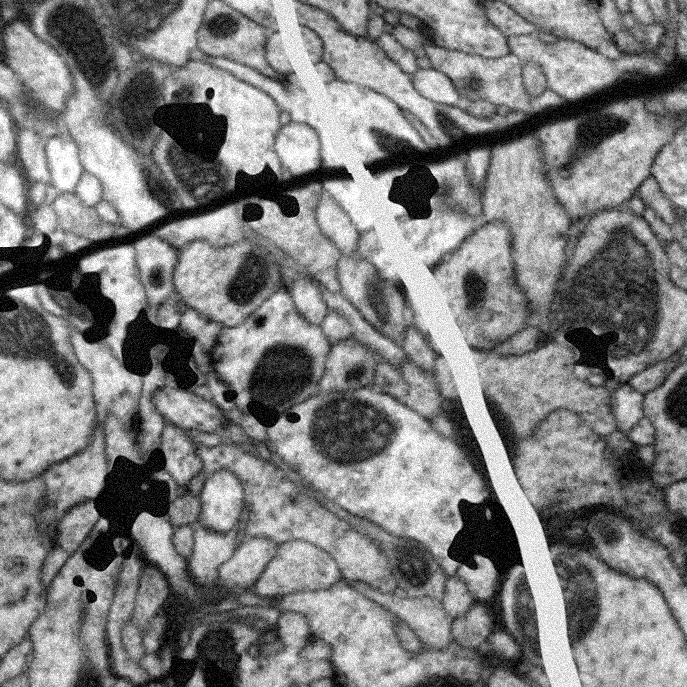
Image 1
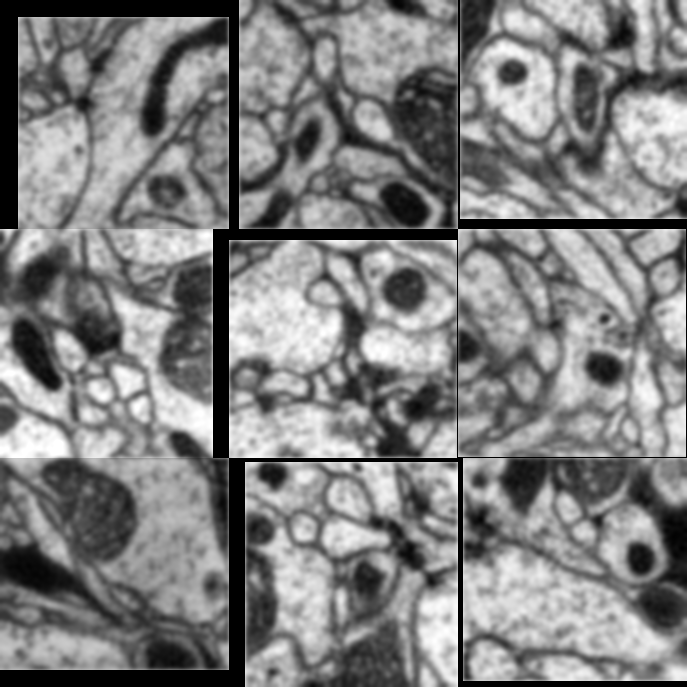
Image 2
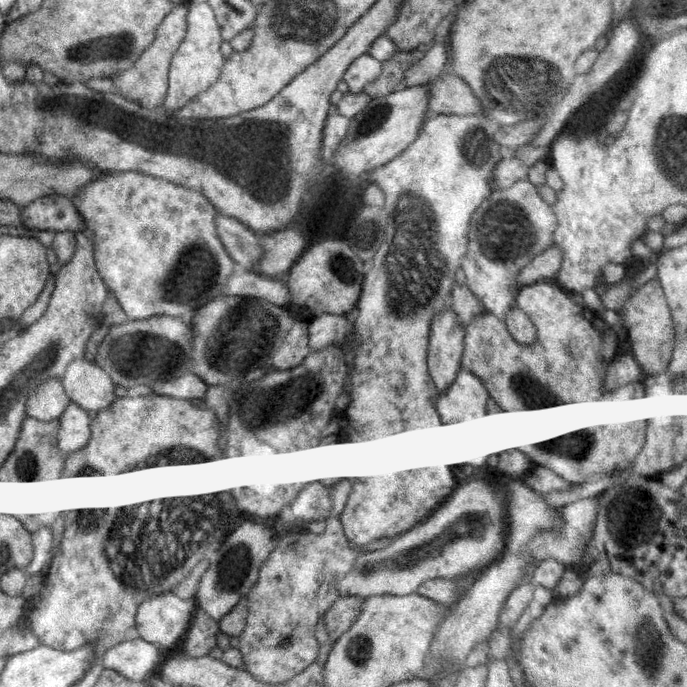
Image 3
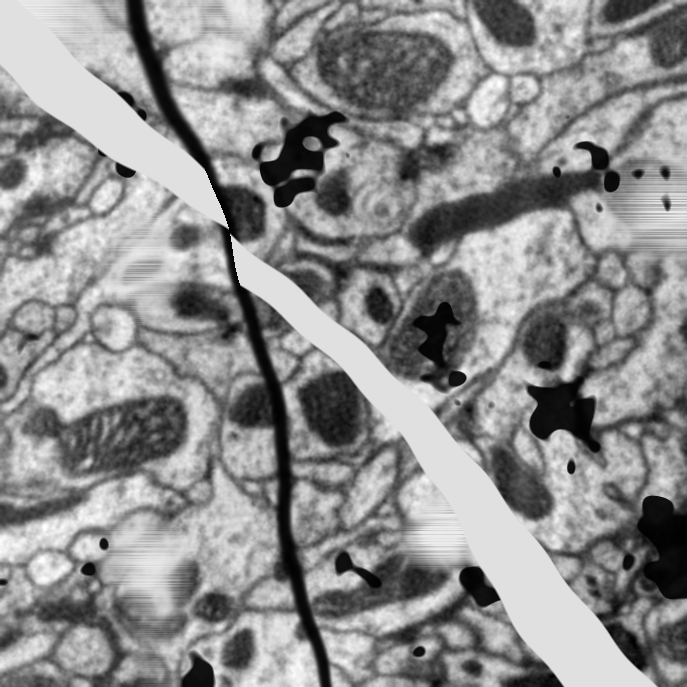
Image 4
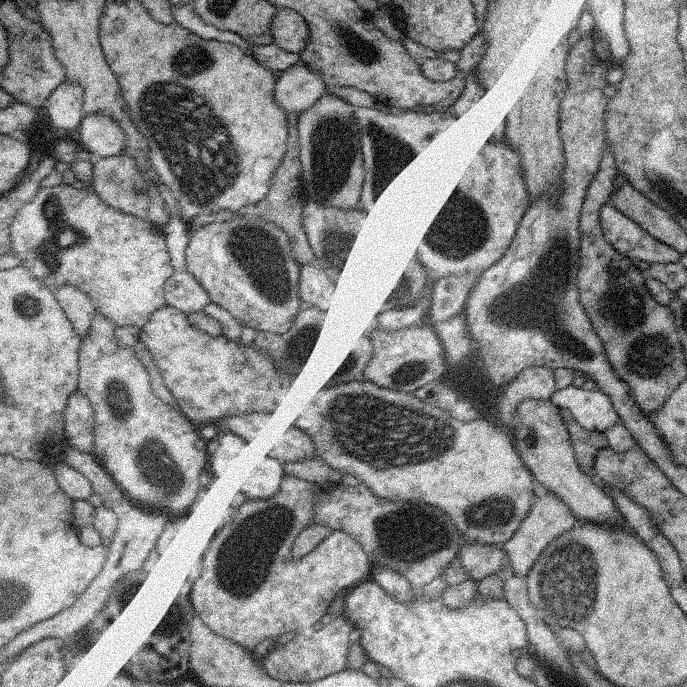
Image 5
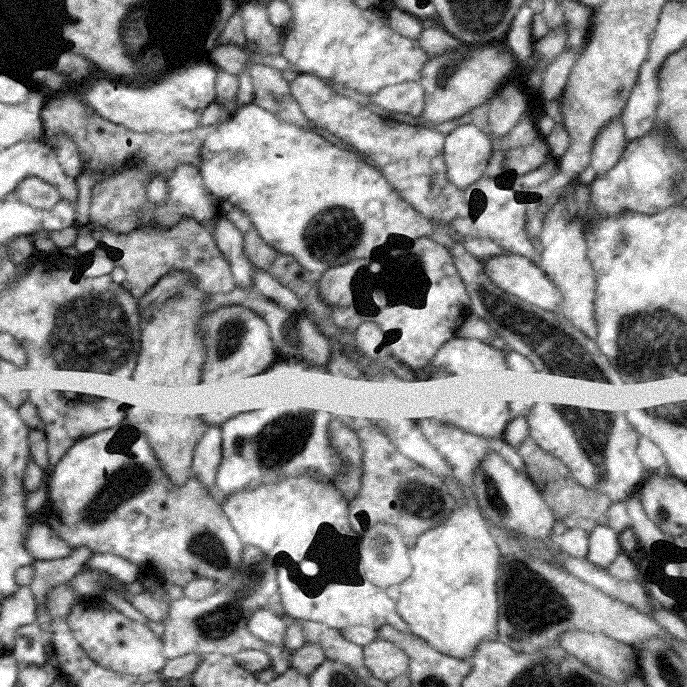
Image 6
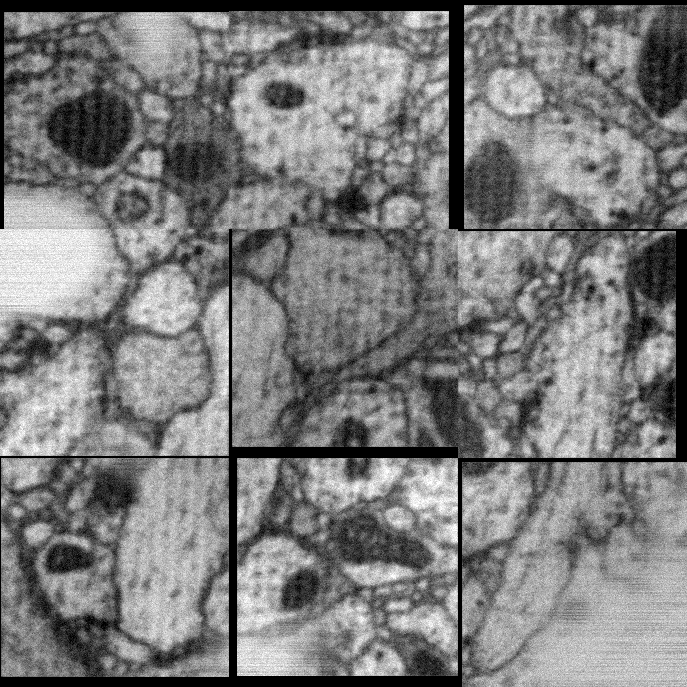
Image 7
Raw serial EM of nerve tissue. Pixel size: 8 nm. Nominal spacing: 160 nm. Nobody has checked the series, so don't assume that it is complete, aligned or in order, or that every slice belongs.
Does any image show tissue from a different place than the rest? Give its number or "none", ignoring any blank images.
7

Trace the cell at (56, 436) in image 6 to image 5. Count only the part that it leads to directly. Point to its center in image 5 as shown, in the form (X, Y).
(641, 339)

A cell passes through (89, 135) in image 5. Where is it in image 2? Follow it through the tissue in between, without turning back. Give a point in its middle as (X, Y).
(371, 118)

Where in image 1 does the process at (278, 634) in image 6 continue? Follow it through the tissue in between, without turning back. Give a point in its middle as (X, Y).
(433, 85)

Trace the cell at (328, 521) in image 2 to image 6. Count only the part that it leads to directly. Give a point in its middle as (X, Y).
(384, 562)

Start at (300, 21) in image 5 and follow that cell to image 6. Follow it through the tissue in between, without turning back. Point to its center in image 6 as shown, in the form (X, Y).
(384, 661)

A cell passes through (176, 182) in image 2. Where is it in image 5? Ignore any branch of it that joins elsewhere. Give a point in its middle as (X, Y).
(631, 203)

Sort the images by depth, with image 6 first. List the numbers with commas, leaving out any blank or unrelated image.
6, 1, 4, 5, 3, 2

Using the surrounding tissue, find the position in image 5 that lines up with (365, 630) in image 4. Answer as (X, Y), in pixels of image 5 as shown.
(106, 465)

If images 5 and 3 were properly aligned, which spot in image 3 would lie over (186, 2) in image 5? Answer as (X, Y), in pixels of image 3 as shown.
(37, 549)

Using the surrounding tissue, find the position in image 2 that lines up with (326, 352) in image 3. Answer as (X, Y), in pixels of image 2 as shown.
(553, 548)

